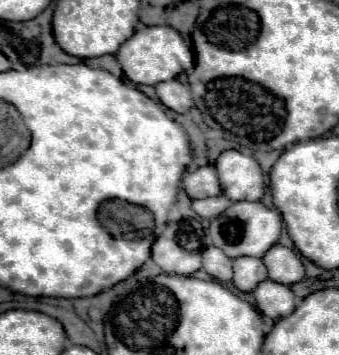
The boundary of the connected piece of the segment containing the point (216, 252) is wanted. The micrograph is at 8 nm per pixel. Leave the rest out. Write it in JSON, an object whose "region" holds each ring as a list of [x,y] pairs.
{"region":[[[207,246],[203,250],[203,270],[207,274],[211,274],[215,280],[219,282],[229,282],[233,276],[233,260],[229,256],[225,256],[223,250],[215,248],[215,246]]]}

